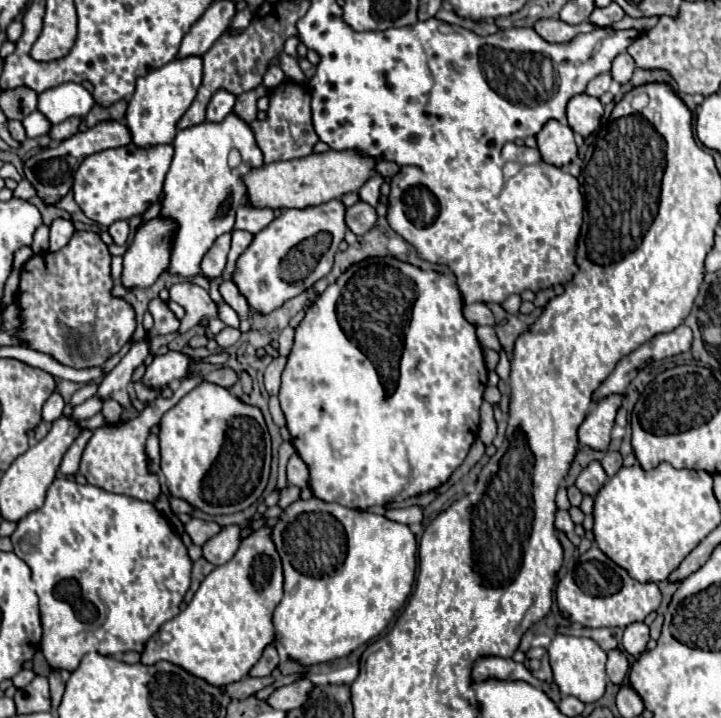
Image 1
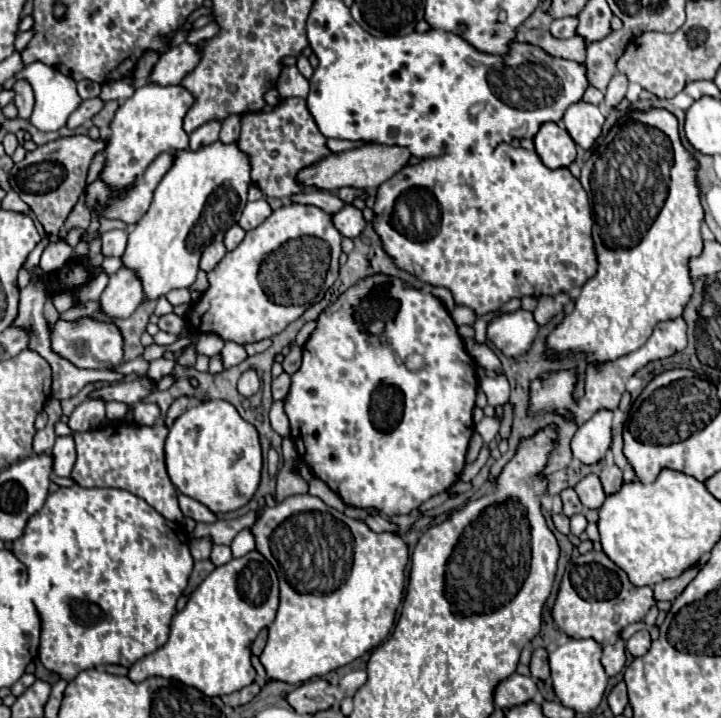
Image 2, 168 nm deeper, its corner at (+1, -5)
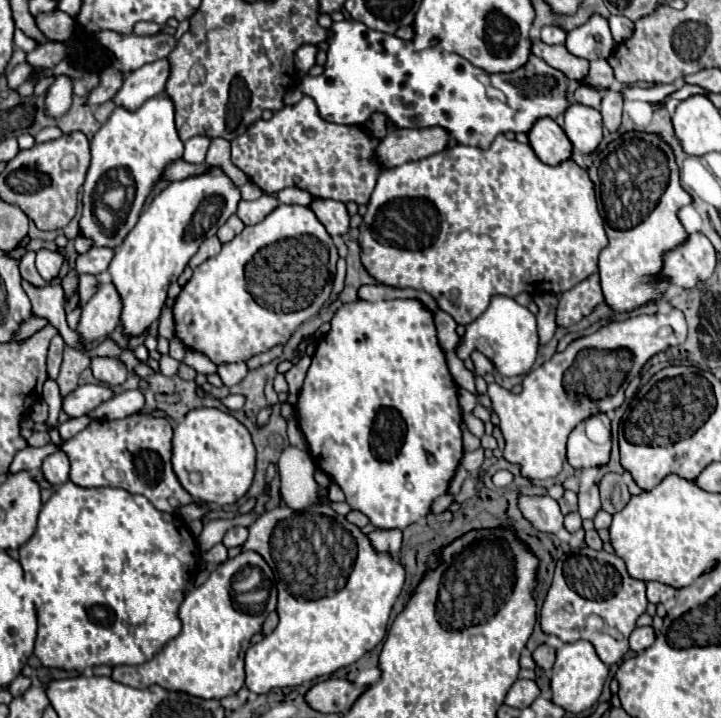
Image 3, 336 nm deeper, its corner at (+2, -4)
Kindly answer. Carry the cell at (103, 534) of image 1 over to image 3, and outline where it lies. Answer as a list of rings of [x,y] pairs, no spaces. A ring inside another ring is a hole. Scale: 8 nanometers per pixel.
[[[71,481],[63,483],[47,503],[43,503],[41,513],[39,513],[39,523],[33,533],[33,537],[19,547],[19,563],[25,571],[25,581],[29,583],[33,591],[33,601],[37,609],[37,641],[35,641],[35,655],[45,667],[57,667],[65,671],[83,671],[95,665],[139,665],[149,661],[169,639],[177,637],[181,631],[181,621],[177,619],[179,605],[183,601],[183,589],[189,579],[189,573],[195,571],[197,559],[195,559],[195,539],[189,531],[189,527],[179,519],[179,515],[169,515],[157,511],[149,499],[143,495],[133,495],[127,493],[125,489],[115,489],[115,487],[95,487],[95,489],[85,489],[77,487]]]

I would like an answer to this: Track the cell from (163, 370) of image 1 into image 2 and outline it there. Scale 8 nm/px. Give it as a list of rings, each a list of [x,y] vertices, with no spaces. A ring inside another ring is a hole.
[[[140,376],[132,382],[118,382],[112,386],[92,390],[88,394],[88,398],[102,398],[104,402],[118,400],[118,402],[126,402],[126,404],[136,404],[136,402],[144,400],[146,394],[152,392],[152,388],[154,388],[154,382],[148,380],[146,376]]]

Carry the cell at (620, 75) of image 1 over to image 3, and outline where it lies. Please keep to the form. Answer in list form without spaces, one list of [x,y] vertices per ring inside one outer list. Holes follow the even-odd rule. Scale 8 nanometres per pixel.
[[[607,89],[601,101],[601,115],[603,123],[609,131],[617,131],[621,125],[621,111],[623,111],[623,93],[619,89]]]

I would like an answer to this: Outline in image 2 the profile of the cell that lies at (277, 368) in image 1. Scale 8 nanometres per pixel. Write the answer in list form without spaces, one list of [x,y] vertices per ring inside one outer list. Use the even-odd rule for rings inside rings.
[[[284,372],[284,374],[280,374],[272,382],[272,396],[274,396],[274,400],[284,400],[286,394],[288,394],[288,390],[290,390],[290,376]]]

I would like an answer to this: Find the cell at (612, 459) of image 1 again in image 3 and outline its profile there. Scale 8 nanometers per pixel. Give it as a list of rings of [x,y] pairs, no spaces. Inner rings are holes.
[[[607,473],[599,483],[599,491],[601,491],[603,509],[611,515],[621,511],[621,507],[625,507],[625,503],[631,497],[631,493],[627,491],[627,485],[623,483],[623,477],[619,473]]]

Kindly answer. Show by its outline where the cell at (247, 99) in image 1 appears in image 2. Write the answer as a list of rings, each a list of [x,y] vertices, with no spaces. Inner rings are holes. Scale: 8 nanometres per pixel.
[[[228,116],[222,122],[222,130],[220,130],[220,140],[222,144],[234,144],[240,136],[240,116]]]

